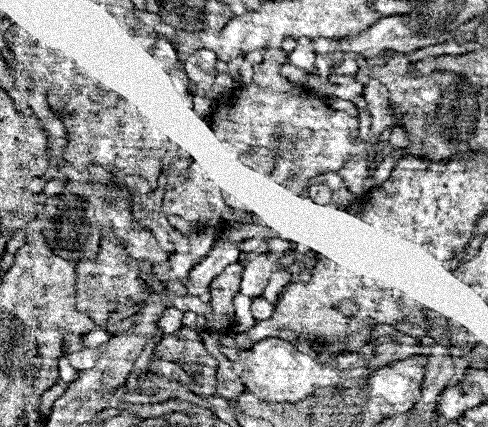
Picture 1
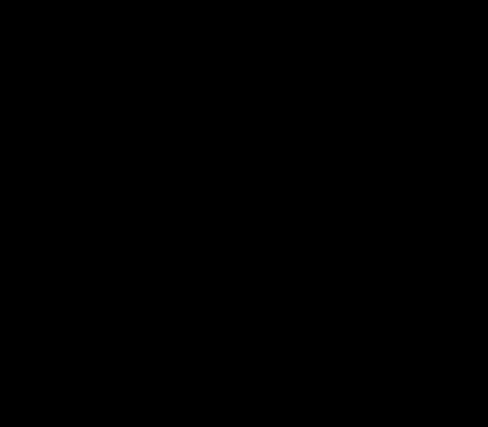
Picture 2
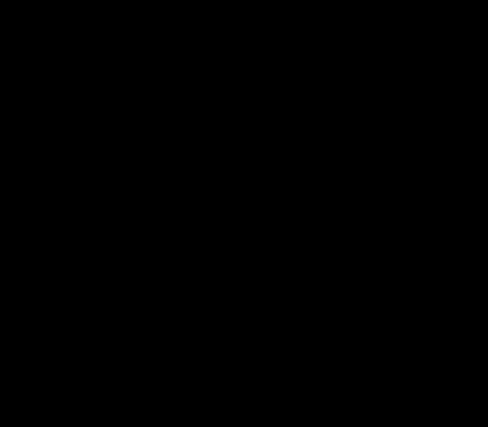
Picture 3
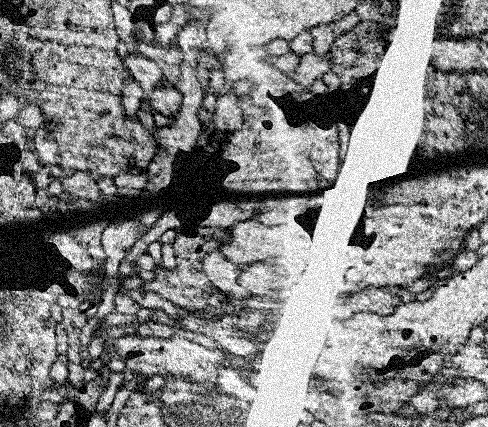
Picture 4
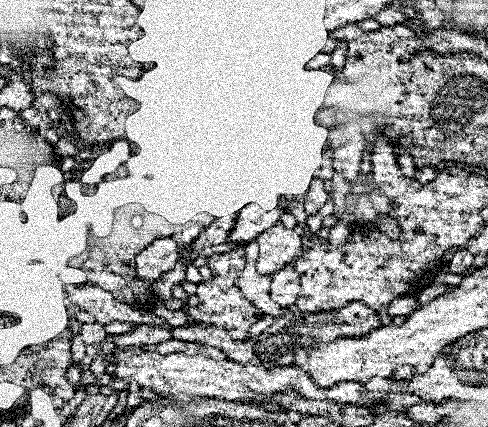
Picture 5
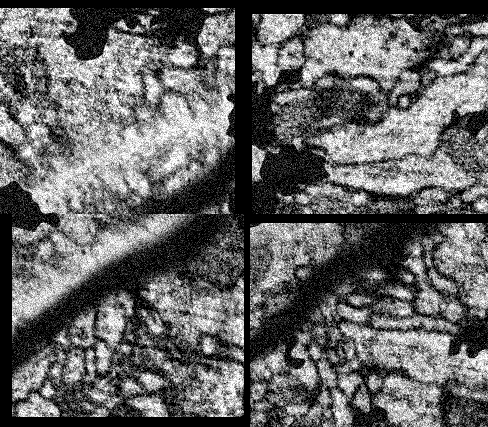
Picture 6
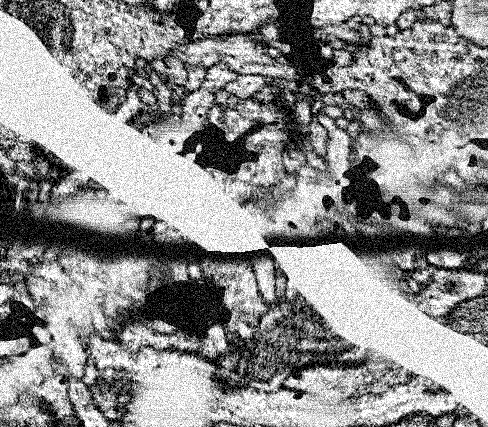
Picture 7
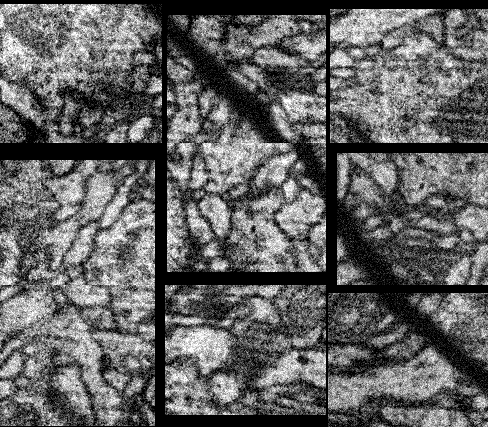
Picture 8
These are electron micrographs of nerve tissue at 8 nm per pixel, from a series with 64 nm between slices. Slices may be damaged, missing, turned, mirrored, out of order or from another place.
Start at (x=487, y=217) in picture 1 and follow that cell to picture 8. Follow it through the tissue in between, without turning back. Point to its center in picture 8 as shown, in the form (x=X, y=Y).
(x=430, y=303)

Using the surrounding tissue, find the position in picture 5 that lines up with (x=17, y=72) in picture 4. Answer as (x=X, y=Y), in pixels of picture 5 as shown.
(x=33, y=55)

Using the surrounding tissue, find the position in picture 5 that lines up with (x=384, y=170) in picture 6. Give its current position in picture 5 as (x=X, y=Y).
(x=377, y=389)

